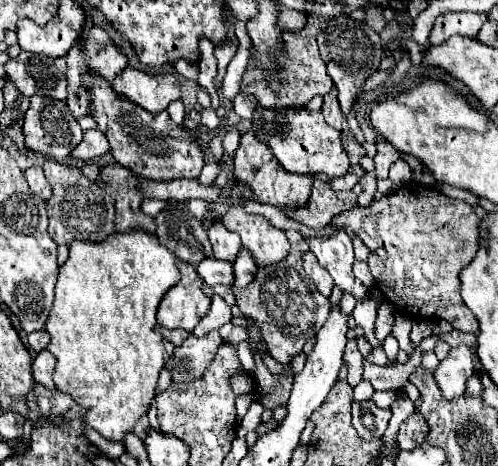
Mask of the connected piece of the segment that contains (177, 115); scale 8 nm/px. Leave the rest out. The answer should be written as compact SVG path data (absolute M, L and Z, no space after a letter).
M178 99L178 101L172 101L166 111L170 113L170 117L172 117L174 123L178 123L178 125L182 123L182 119L184 119L184 105L182 105L180 99Z

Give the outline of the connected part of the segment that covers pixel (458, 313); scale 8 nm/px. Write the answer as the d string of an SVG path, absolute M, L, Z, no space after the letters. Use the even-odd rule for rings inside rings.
M416 181L402 185L398 191L384 195L380 201L372 201L368 207L358 205L332 219L332 227L344 227L352 231L356 237L364 241L364 245L370 251L378 247L386 251L388 255L386 261L378 259L374 253L370 253L368 257L368 265L376 281L376 287L380 289L386 301L394 303L398 309L404 309L416 317L422 315L430 319L450 321L452 327L462 333L478 333L478 321L470 313L470 309L466 309L466 303L462 301L462 295L460 295L460 271L466 265L470 265L470 261L478 251L480 223L482 219L474 213L474 209L466 201L446 197L432 187L418 187Z

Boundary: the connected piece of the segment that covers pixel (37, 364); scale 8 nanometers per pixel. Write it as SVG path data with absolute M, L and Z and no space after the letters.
M40 351L32 363L32 377L36 383L44 385L46 389L56 389L56 383L52 379L52 373L54 373L54 367L56 367L56 359L50 351Z

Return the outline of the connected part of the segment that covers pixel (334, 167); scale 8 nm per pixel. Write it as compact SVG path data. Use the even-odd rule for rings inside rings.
M266 109L262 113L264 129L270 137L268 145L272 149L272 153L276 155L278 163L288 171L288 173L296 173L296 175L316 175L322 173L328 179L336 179L336 177L344 177L350 169L350 157L342 145L340 133L332 127L328 127L328 123L324 121L322 113L310 113L306 109L300 111L286 111L284 115L278 115L276 109ZM282 123L286 123L290 127L290 133L286 137L282 137Z

